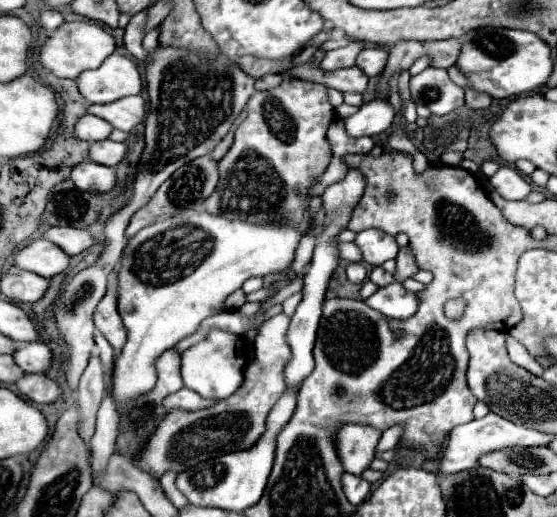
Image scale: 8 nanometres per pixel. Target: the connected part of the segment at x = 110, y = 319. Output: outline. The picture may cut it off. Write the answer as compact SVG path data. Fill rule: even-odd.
M111 272L109 282L107 282L107 294L103 296L103 300L99 302L99 306L95 310L95 326L111 342L111 346L115 348L115 354L119 354L125 340L127 340L127 330L125 330L125 324L123 324L119 310L117 310L117 278L115 278L115 272Z

